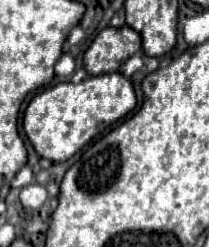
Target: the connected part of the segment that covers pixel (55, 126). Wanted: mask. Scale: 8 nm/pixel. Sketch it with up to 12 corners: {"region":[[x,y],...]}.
{"region":[[121,72],[45,88],[23,130],[65,162],[137,100]]}

